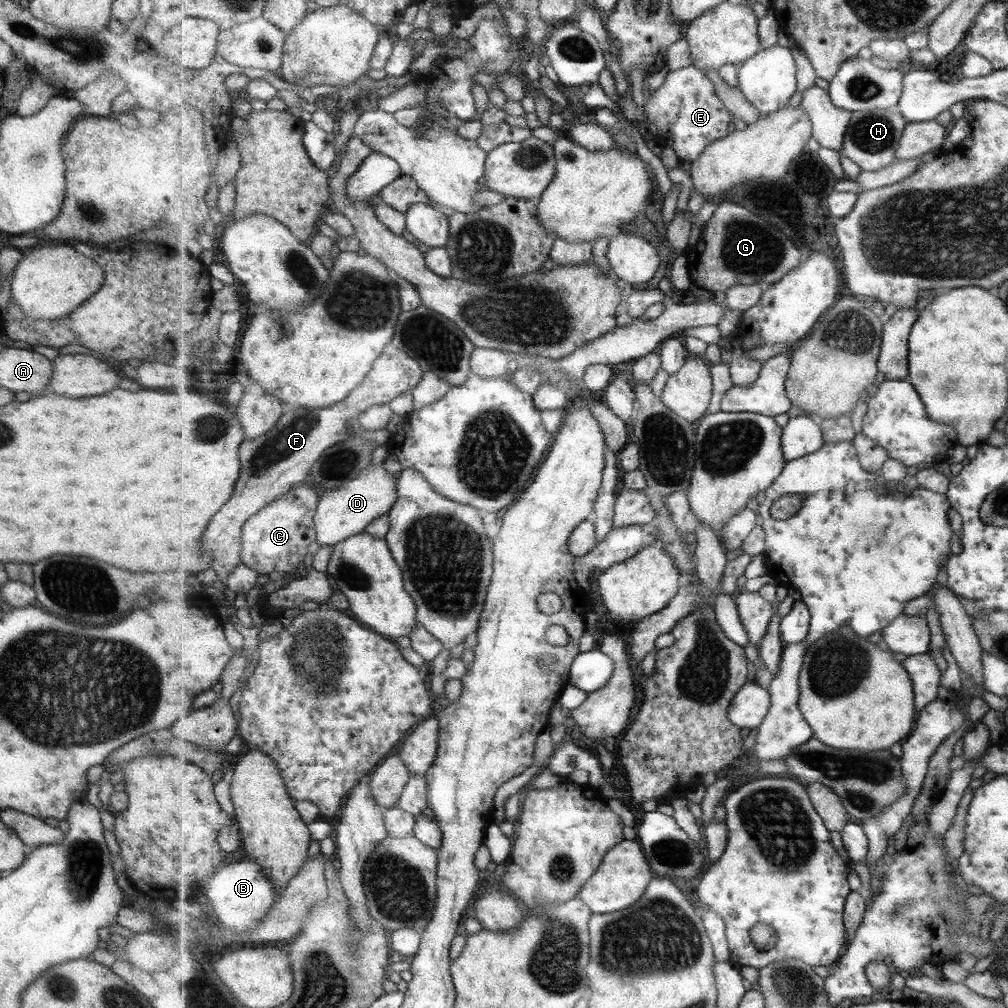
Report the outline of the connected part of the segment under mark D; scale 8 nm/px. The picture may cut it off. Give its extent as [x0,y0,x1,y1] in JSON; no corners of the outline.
[316,464,398,547]

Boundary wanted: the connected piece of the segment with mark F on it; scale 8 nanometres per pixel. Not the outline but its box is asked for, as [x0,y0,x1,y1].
[201,350,423,582]

